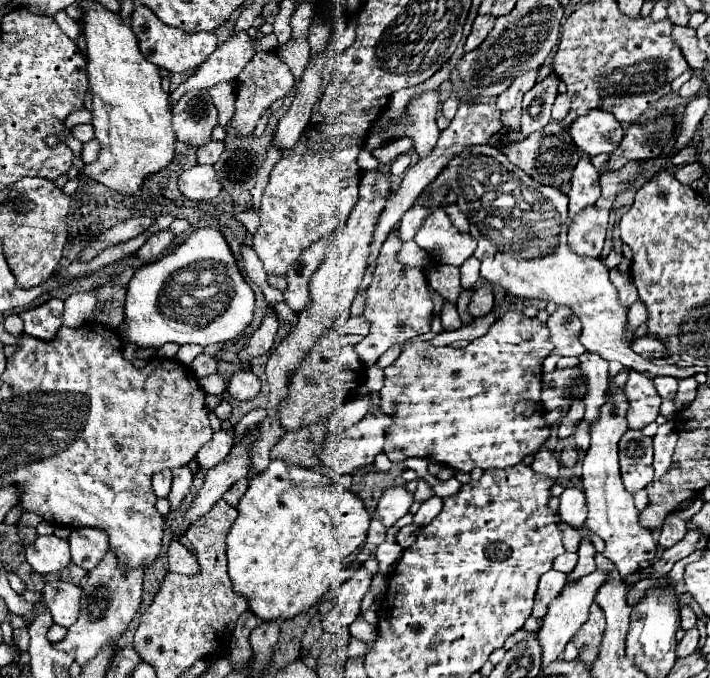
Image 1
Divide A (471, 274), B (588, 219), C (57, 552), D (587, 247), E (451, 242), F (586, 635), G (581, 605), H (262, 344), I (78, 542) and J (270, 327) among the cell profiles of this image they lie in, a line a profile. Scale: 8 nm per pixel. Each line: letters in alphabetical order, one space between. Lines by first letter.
A
B D
C
E
F
G
H J
I

